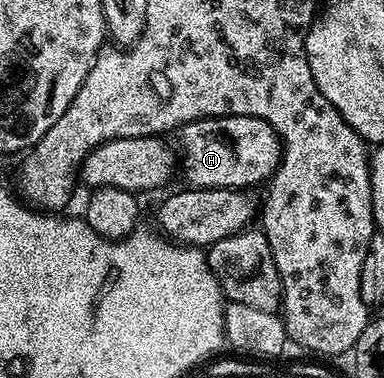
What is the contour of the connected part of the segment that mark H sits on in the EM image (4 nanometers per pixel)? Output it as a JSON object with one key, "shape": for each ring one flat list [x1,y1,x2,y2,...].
{"shape":[[228,114,222,118,200,118,180,127,179,166,185,169,190,187,202,190,245,190,268,183,281,163,281,138,271,124,255,116]]}

